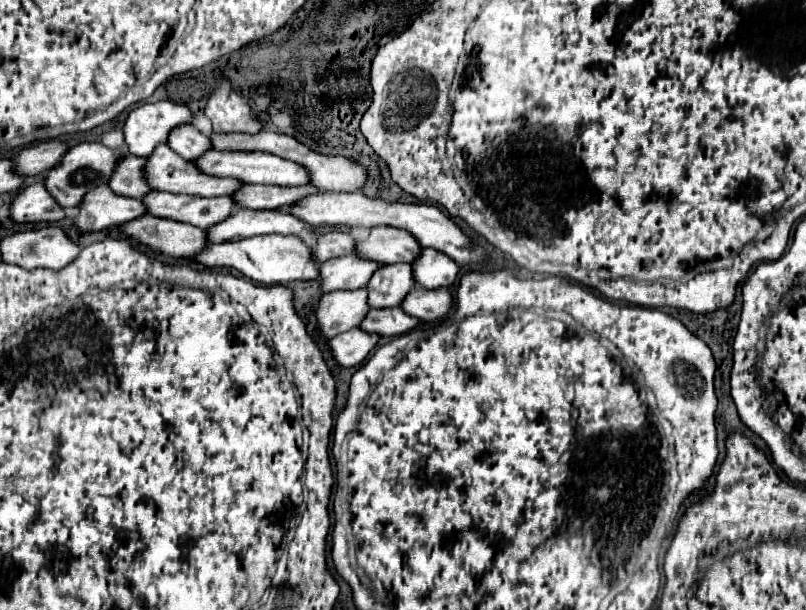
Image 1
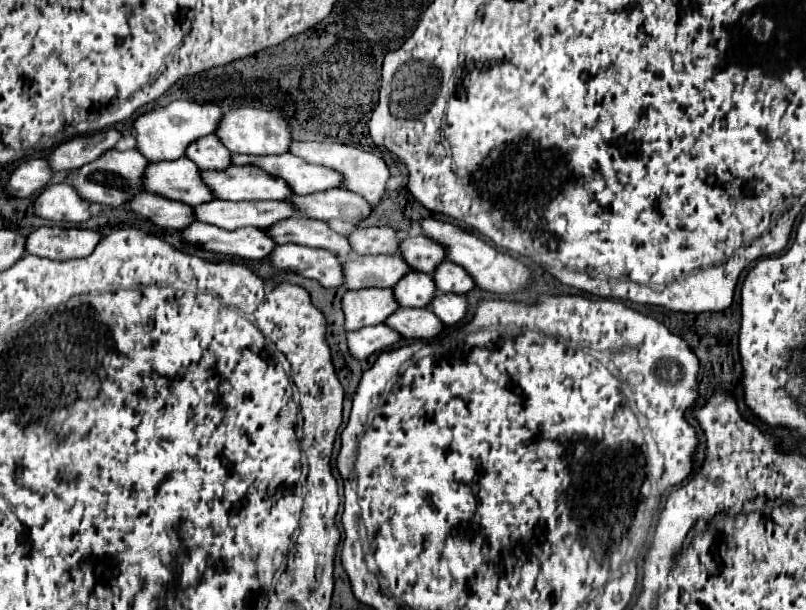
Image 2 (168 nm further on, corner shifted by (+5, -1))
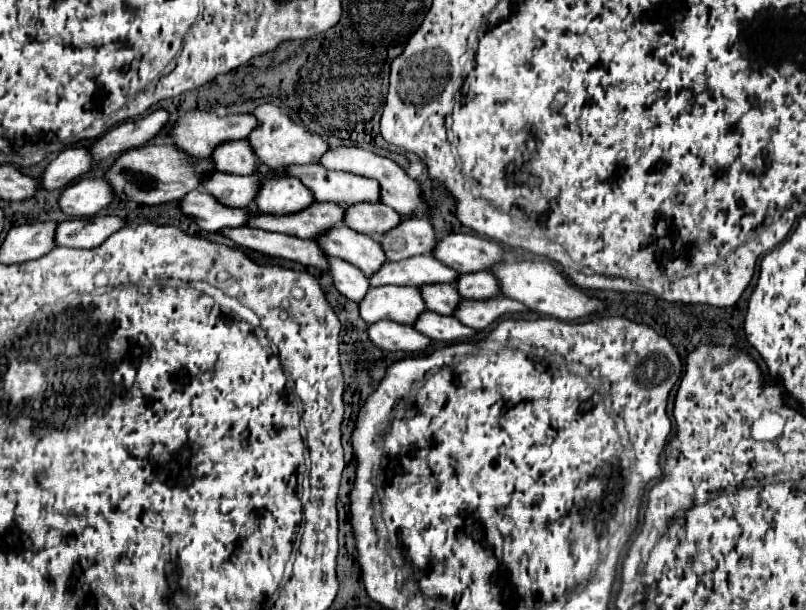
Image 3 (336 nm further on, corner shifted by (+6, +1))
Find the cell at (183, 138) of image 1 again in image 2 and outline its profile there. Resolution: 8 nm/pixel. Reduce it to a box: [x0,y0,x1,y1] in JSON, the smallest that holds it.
[185,135,231,169]

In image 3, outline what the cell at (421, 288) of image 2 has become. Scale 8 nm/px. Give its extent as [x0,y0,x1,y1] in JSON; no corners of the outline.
[422,285,462,315]

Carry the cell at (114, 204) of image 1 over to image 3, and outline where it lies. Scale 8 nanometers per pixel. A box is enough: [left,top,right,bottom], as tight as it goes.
[180,191,262,233]

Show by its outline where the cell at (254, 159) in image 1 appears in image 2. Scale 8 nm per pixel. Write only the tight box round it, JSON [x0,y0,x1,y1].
[233,153,341,195]

